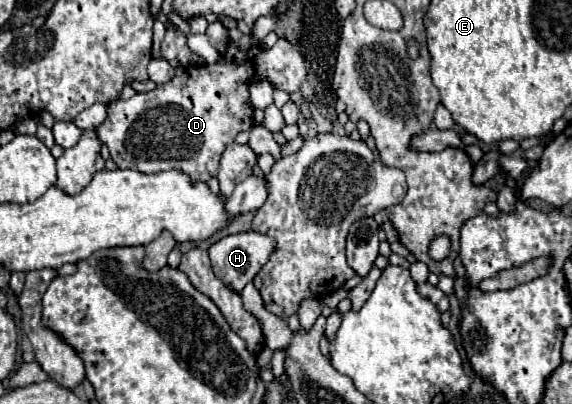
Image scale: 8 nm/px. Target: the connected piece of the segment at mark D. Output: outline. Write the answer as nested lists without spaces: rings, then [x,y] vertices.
[[[221,22],[209,24],[207,36],[211,44],[219,50],[221,64],[203,64],[203,66],[185,68],[183,74],[175,76],[167,84],[159,84],[151,92],[135,94],[129,100],[115,100],[107,106],[107,118],[97,128],[97,134],[101,142],[109,148],[111,158],[119,168],[133,168],[139,172],[161,172],[161,170],[177,168],[189,174],[195,182],[197,180],[207,182],[211,176],[217,174],[219,158],[227,148],[227,144],[231,144],[239,132],[251,130],[253,126],[253,108],[247,106],[247,98],[249,98],[247,86],[253,80],[269,80],[275,88],[283,88],[285,92],[291,94],[299,88],[301,80],[305,78],[303,56],[299,54],[297,48],[289,48],[289,42],[285,38],[279,38],[271,50],[255,46],[243,52],[231,42]]]

